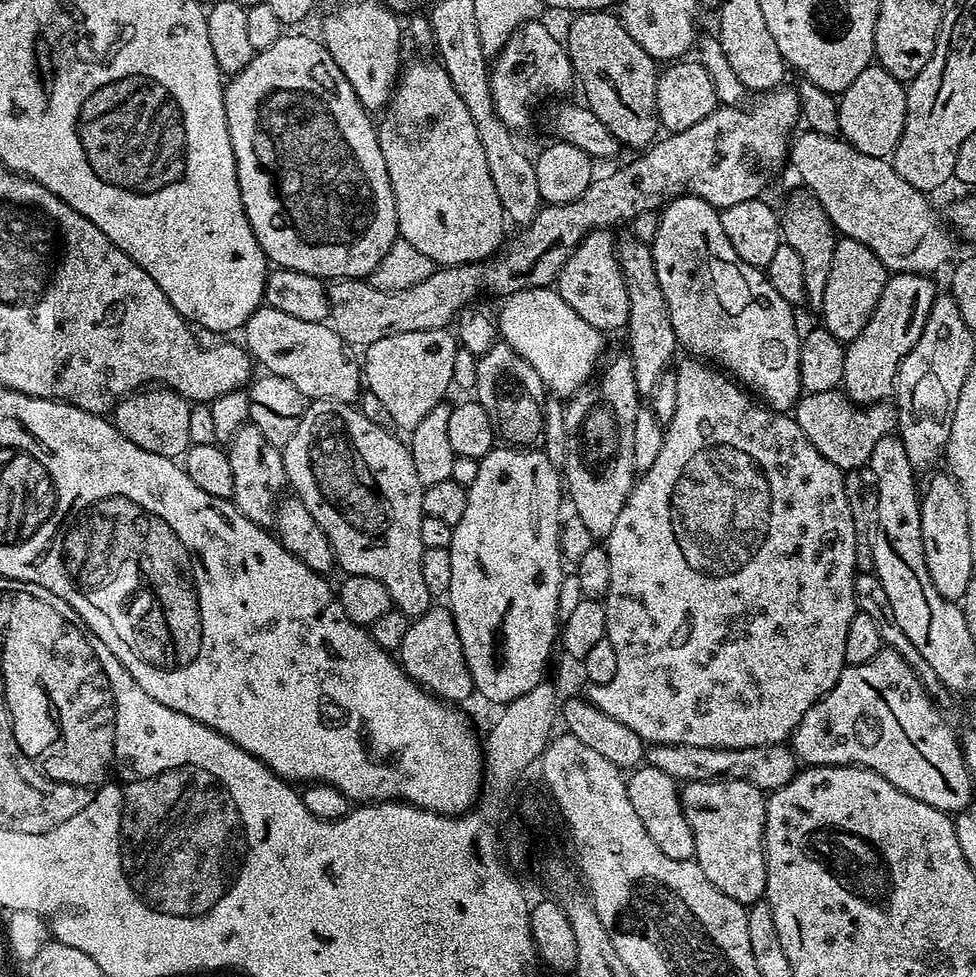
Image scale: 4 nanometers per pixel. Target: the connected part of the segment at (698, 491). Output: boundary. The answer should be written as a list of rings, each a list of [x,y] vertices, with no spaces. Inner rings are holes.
[[[684,358],[680,365],[675,365],[674,371],[678,382],[678,399],[674,405],[674,418],[664,429],[664,445],[658,450],[658,458],[654,458],[654,466],[646,470],[633,483],[632,493],[626,498],[626,506],[622,506],[622,514],[614,521],[614,530],[606,538],[606,547],[610,554],[610,590],[604,595],[603,605],[606,610],[607,639],[610,646],[614,646],[614,654],[618,654],[618,674],[614,674],[614,682],[591,685],[586,692],[586,698],[598,710],[610,714],[610,718],[618,718],[622,726],[630,726],[634,734],[638,734],[649,745],[653,744],[681,744],[682,746],[706,746],[707,748],[753,748],[767,744],[784,744],[791,737],[792,731],[802,722],[806,710],[819,702],[828,691],[838,682],[842,670],[846,667],[846,634],[850,630],[850,618],[858,611],[854,582],[858,575],[856,568],[856,548],[858,541],[854,530],[854,518],[850,518],[850,502],[846,502],[844,489],[844,472],[830,458],[822,458],[818,450],[802,434],[802,426],[798,426],[795,415],[783,412],[773,412],[763,403],[757,402],[733,377],[725,374],[719,367],[699,358]]]

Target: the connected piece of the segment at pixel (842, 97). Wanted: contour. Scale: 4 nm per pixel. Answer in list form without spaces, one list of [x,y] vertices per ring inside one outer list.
[[[869,66],[854,78],[854,82],[850,82],[845,92],[839,93],[839,135],[862,154],[870,154],[874,158],[891,157],[906,126],[907,101],[908,94],[901,80],[882,67]]]

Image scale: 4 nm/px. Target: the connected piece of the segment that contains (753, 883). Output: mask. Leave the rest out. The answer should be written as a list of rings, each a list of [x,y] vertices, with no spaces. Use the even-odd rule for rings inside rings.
[[[690,780],[681,787],[680,801],[686,822],[690,822],[690,830],[694,830],[694,859],[698,866],[702,866],[702,874],[706,874],[706,878],[710,878],[710,882],[714,882],[722,894],[730,894],[734,902],[745,906],[757,903],[763,897],[766,886],[764,827],[768,801],[765,793],[748,780]]]

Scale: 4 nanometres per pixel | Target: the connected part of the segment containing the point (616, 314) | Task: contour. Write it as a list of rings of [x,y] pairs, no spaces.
[[[596,228],[584,235],[583,242],[558,277],[560,296],[570,302],[570,306],[581,318],[586,318],[590,326],[602,333],[611,334],[625,327],[630,314],[630,294],[626,292],[626,282],[622,276],[620,263],[616,257],[616,241],[607,228]]]

